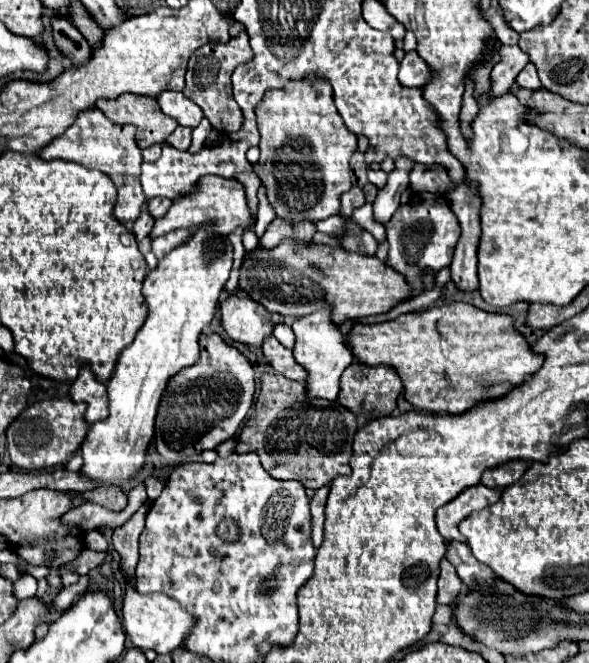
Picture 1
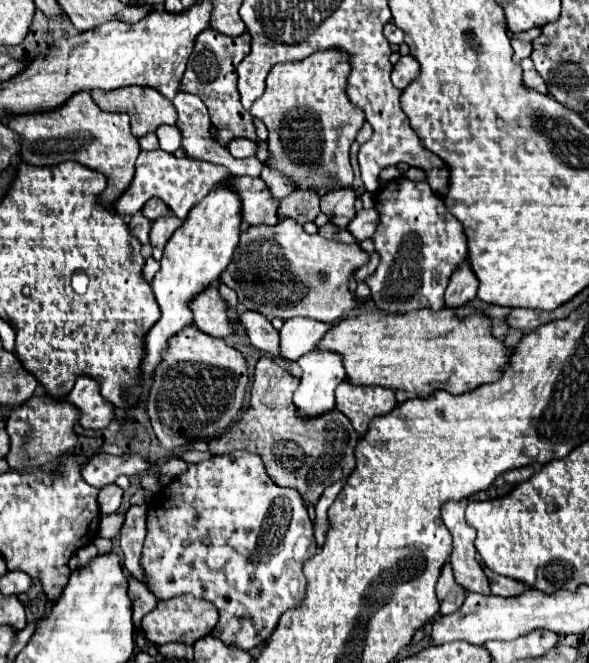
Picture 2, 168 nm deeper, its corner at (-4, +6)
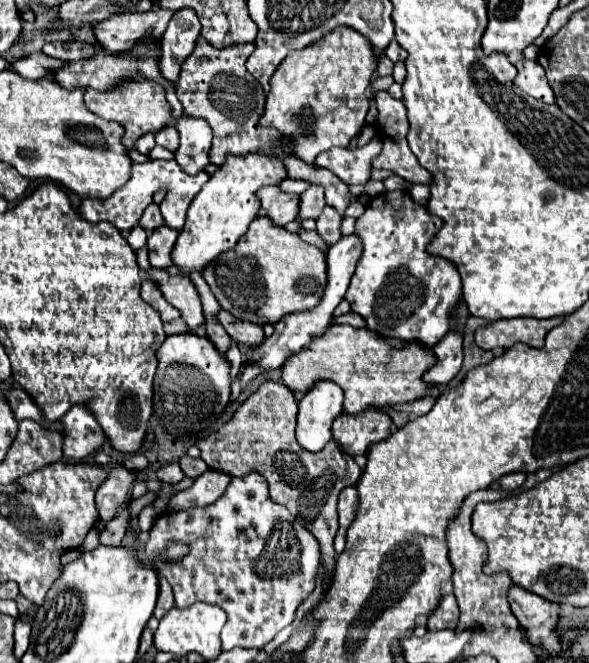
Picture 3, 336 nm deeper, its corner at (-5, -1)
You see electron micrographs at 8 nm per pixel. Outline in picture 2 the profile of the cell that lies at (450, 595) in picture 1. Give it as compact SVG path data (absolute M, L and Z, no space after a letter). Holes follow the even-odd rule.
M446 564L442 568L442 574L440 574L440 580L438 580L438 586L436 586L436 594L438 594L438 600L440 600L440 614L456 612L466 598L464 588L460 588L454 580L450 564Z

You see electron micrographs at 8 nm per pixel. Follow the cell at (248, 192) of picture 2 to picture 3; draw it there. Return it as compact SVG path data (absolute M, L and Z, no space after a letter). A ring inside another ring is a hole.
M271 185L271 187L259 189L257 197L261 201L261 209L269 215L273 225L283 227L297 219L297 205L299 205L297 195L283 193L283 191L279 191L279 187Z

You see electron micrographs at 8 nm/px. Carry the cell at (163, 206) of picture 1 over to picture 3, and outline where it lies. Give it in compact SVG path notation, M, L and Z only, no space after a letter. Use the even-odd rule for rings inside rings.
M151 203L151 205L147 207L147 211L145 211L145 213L141 215L141 219L139 219L139 225L141 225L147 233L151 233L151 231L155 231L157 227L163 225L163 215L161 215L157 203Z

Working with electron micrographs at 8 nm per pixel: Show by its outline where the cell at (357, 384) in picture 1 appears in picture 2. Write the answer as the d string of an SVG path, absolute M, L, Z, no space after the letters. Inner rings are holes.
M346 380L336 388L336 408L350 418L360 436L366 434L372 418L386 416L394 406L394 392L382 386L352 386Z

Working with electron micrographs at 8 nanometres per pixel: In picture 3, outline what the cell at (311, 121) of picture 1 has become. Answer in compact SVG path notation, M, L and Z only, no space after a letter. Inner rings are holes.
M339 27L327 35L327 39L319 39L311 47L303 51L291 51L287 59L277 67L271 77L271 91L267 93L265 111L259 119L259 125L273 127L281 133L287 143L293 147L293 155L305 163L313 163L315 157L331 147L349 147L351 139L357 137L361 127L365 125L365 115L369 111L369 83L377 69L377 57L371 55L371 45L361 39L357 31L349 27Z

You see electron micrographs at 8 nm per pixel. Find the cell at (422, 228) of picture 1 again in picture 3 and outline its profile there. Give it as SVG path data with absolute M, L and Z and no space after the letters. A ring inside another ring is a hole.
M387 191L367 203L367 211L357 219L355 233L363 241L363 255L357 263L345 299L351 303L351 311L359 313L371 331L391 337L391 343L403 343L421 339L423 345L433 347L447 333L447 315L451 307L461 299L461 279L457 267L443 257L435 257L427 251L427 243L437 235L443 221L427 211L427 207L415 203L409 191Z

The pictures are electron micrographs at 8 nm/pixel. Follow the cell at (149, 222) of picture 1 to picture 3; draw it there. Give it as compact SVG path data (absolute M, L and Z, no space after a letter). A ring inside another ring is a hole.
M135 225L135 227L131 229L131 233L129 233L127 241L129 241L129 245L131 245L131 249L133 249L133 251L139 251L139 249L143 249L143 247L145 247L145 243L147 243L147 233L143 231L143 227Z

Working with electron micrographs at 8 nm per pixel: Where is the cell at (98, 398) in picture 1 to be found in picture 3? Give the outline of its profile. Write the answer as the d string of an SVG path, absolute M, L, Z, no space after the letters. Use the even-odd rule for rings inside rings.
M73 405L61 421L65 425L63 451L67 451L63 455L75 461L81 461L97 451L107 439L103 429L99 427L99 421L87 405Z

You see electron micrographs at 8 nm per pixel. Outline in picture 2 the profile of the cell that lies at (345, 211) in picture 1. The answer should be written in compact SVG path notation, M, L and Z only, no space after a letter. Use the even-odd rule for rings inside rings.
M340 188L340 190L334 190L334 192L326 192L322 196L322 206L320 208L334 226L346 228L348 222L356 214L354 200L356 200L356 194L354 194L352 188Z

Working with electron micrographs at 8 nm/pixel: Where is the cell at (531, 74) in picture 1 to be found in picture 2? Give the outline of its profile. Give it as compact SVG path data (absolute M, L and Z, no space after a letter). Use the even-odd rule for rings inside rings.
M526 58L526 60L522 60L522 62L520 62L520 66L522 66L522 70L524 70L522 80L524 80L526 88L530 88L530 90L538 90L538 92L546 94L546 92L548 92L548 90L546 90L546 84L544 84L542 76L536 72L536 68L534 68L532 60L530 60L530 58Z

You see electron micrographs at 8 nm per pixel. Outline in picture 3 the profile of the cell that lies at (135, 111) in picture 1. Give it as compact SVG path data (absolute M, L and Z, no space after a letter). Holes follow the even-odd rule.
M127 83L127 87L115 87L115 91L109 91L107 95L103 95L99 91L85 91L85 105L95 115L121 123L125 127L123 145L129 149L133 149L135 141L141 135L157 133L159 129L163 129L167 125L167 121L171 121L171 107L169 107L169 103L165 99L165 91L163 91L163 87L159 87L159 83Z

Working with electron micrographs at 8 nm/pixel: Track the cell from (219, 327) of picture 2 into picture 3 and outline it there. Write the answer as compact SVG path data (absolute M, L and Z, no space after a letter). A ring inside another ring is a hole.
M151 269L147 275L159 283L159 289L163 291L163 297L175 309L179 309L181 317L187 323L187 329L193 331L193 333L203 331L205 315L203 315L199 293L197 293L195 285L191 283L191 279L187 279L185 275L179 275L179 277L177 275L167 275L165 271L159 271L159 269Z

